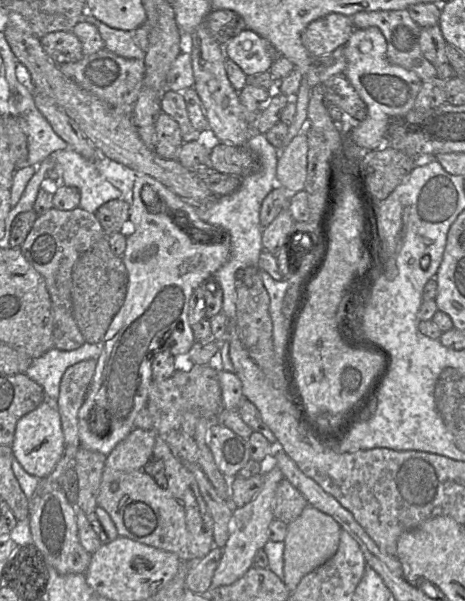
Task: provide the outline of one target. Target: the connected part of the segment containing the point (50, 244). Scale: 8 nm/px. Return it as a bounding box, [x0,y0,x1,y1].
[20,206,105,351]

